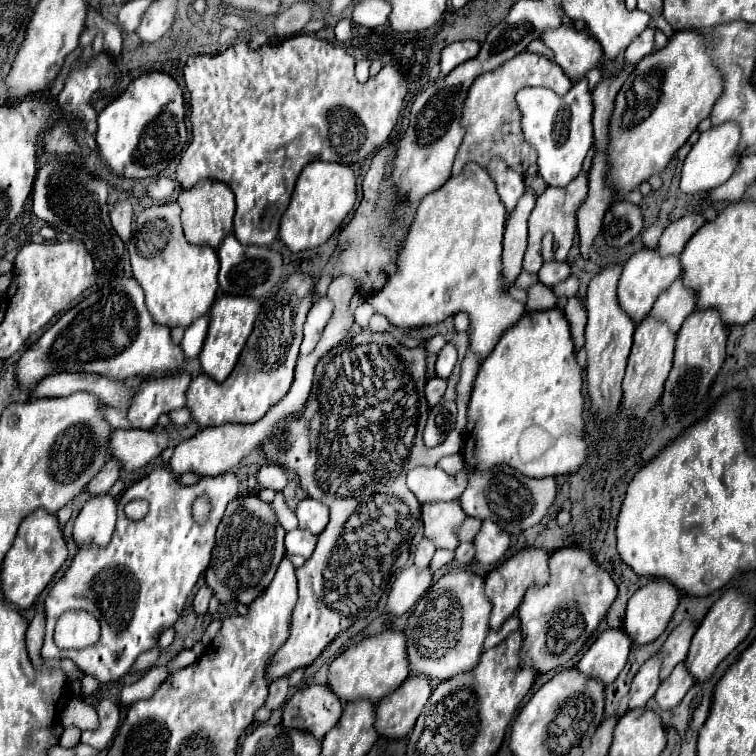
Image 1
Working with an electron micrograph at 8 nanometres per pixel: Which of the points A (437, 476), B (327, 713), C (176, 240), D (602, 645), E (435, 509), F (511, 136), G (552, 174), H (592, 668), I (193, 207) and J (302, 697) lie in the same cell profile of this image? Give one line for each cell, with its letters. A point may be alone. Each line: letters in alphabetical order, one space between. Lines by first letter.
A
B J
C
D H
E
F
G
I

